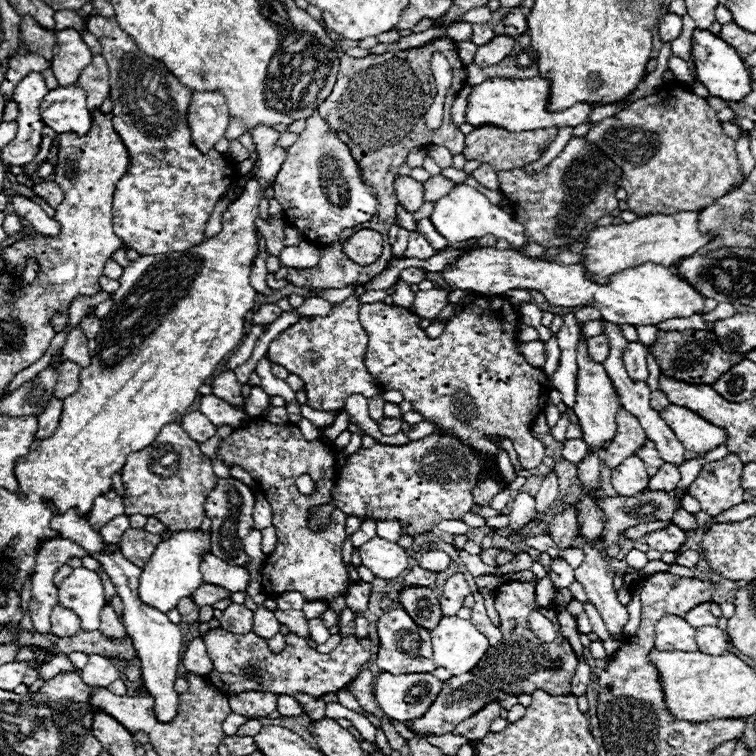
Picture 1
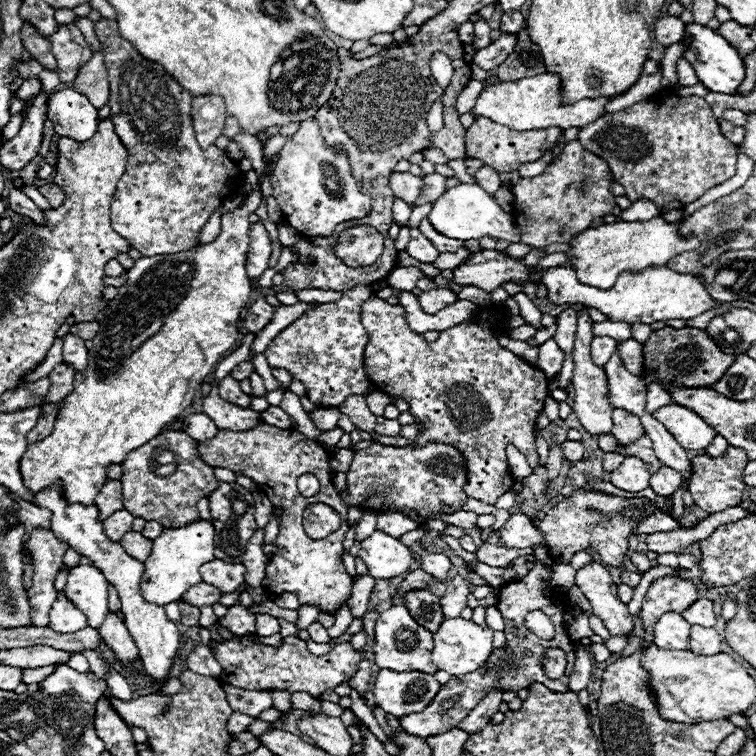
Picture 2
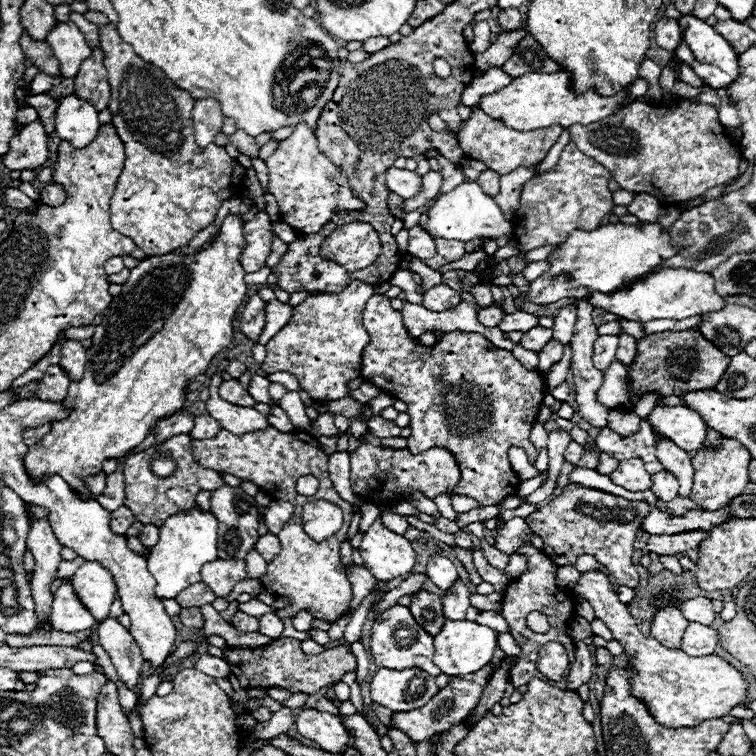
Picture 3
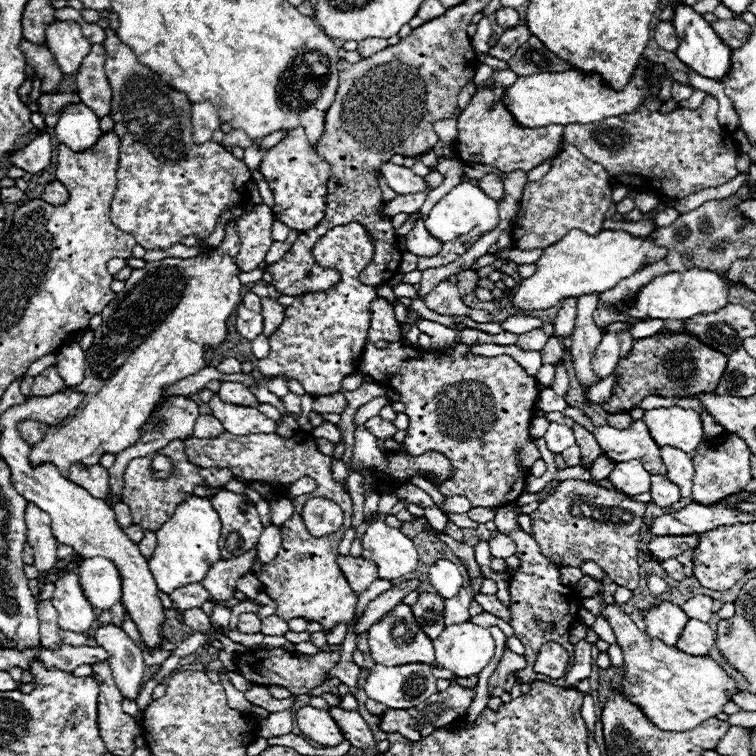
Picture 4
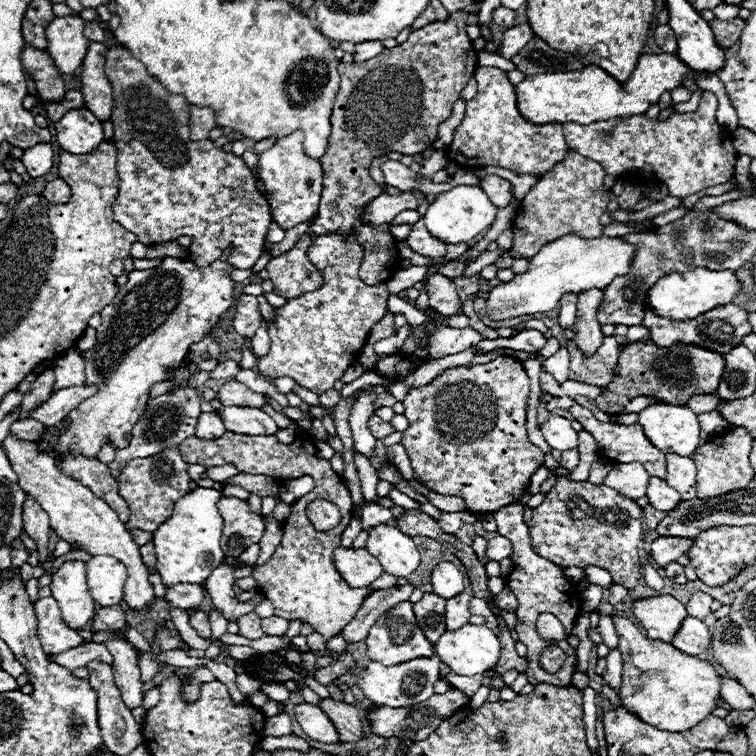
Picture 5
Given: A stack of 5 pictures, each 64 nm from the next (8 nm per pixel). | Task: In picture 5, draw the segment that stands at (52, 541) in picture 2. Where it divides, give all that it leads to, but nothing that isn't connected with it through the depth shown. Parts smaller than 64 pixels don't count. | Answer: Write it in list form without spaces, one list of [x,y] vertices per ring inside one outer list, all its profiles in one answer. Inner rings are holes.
[[[26,494],[24,506],[22,506],[22,520],[24,520],[24,530],[38,544],[40,562],[46,562],[46,558],[48,558],[48,528],[50,528],[50,522],[48,522],[46,512],[40,508],[40,504],[28,494]]]

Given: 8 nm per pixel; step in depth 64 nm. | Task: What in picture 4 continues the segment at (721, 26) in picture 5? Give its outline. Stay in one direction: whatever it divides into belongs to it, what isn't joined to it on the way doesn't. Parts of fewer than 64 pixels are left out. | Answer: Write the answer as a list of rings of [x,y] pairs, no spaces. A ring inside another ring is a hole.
[[[732,18],[732,20],[716,20],[712,22],[712,28],[724,44],[728,44],[730,48],[740,48],[740,44],[744,44],[744,40],[748,38],[750,26],[740,18]]]

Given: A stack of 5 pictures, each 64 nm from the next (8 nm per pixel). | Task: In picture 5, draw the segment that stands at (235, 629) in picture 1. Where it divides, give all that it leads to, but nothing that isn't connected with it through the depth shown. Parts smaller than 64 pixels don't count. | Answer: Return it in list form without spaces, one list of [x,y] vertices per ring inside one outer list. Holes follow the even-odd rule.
[[[250,612],[248,616],[242,616],[238,620],[238,628],[240,628],[240,636],[248,638],[248,640],[258,640],[262,636],[266,636],[266,632],[260,626],[260,618],[256,616],[256,612]]]

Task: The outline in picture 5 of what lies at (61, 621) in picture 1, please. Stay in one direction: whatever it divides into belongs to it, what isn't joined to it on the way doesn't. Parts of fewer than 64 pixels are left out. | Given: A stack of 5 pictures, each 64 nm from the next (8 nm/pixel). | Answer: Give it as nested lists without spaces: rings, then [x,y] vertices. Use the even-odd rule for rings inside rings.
[[[82,560],[64,562],[58,568],[58,572],[52,574],[50,590],[52,598],[56,598],[56,602],[60,604],[62,618],[72,630],[90,624],[96,612],[96,602],[92,600],[86,582],[86,562]]]

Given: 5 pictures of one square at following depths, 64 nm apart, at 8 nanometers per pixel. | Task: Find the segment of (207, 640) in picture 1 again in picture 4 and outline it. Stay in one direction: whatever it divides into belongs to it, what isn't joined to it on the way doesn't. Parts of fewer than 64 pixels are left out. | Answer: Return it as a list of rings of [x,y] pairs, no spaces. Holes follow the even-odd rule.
[[[254,650],[248,654],[242,654],[236,658],[238,672],[252,684],[262,684],[262,686],[284,686],[292,694],[308,694],[322,682],[326,682],[324,674],[336,666],[340,660],[338,652],[318,652],[314,656],[304,656],[304,654],[290,654],[286,650]]]

